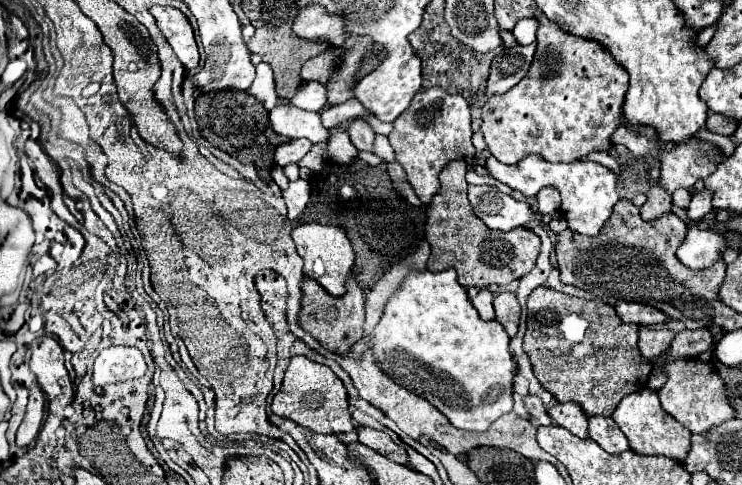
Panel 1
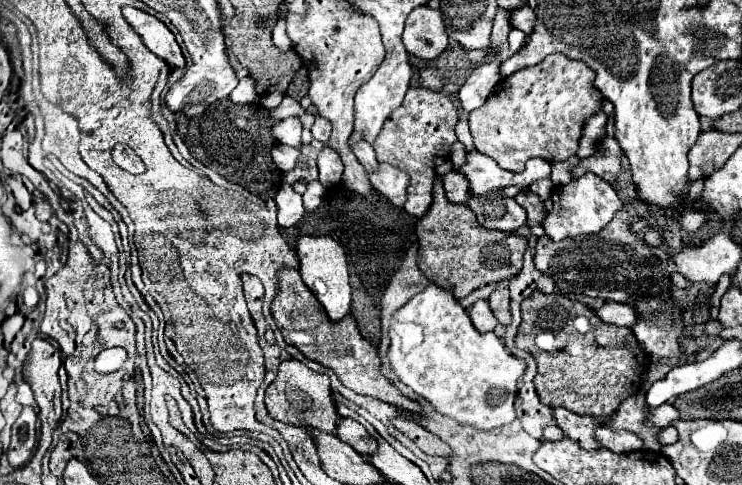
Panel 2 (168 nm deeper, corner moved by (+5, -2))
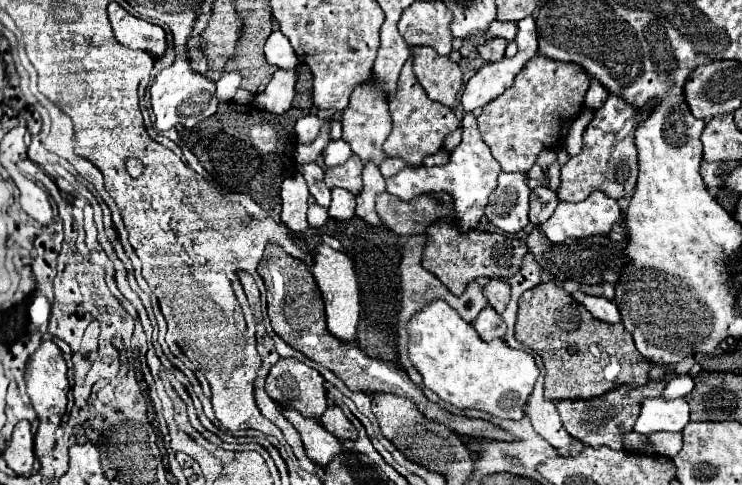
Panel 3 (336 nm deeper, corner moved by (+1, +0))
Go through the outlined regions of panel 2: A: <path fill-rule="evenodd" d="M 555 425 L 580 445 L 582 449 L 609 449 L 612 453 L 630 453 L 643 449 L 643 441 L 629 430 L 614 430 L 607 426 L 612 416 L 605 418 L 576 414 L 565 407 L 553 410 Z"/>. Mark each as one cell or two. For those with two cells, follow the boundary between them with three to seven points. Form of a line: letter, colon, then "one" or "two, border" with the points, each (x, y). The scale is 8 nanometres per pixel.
A: two, border (606, 426), (599, 426), (594, 431), (594, 436), (602, 447)

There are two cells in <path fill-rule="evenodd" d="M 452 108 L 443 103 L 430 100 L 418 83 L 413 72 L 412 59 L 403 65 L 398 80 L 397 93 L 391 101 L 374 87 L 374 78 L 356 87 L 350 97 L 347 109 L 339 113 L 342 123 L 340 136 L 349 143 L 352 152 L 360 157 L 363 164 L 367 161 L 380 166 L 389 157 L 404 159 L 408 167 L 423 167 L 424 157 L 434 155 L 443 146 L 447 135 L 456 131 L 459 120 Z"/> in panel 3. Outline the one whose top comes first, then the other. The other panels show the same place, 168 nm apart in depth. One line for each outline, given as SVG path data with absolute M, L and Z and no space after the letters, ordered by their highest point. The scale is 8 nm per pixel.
M412 59L407 60L407 63L403 65L397 93L389 101L389 113L392 130L382 144L382 152L387 158L404 159L408 167L414 169L423 167L424 157L436 154L443 147L446 136L459 127L459 120L452 108L430 100L430 97L423 91L422 85L418 83L414 75Z
M374 78L368 79L354 89L347 109L342 110L339 117L342 123L340 136L350 144L353 154L358 155L363 164L372 161L372 163L380 166L382 161L387 159L382 152L382 144L392 130L392 120L389 113L389 102L386 100L386 95L374 87Z

